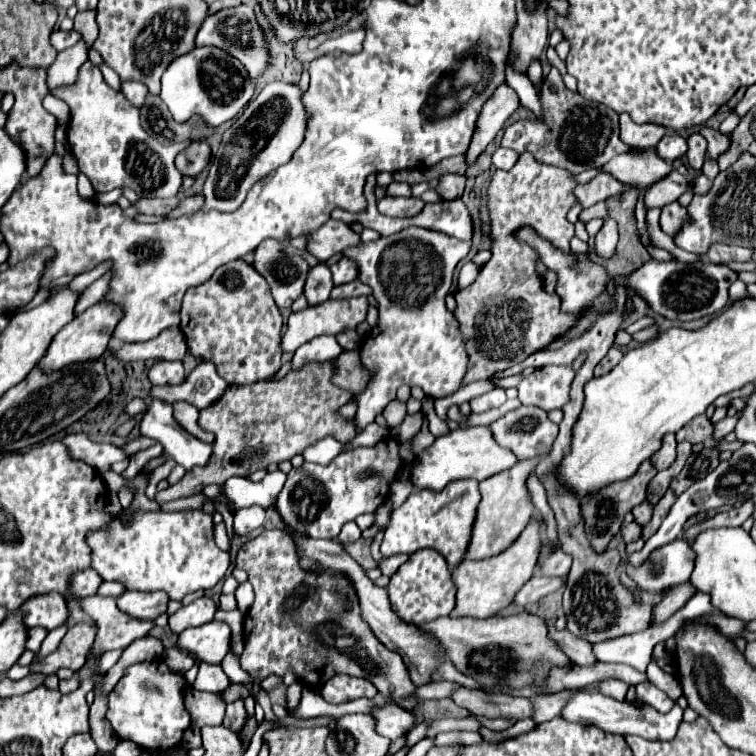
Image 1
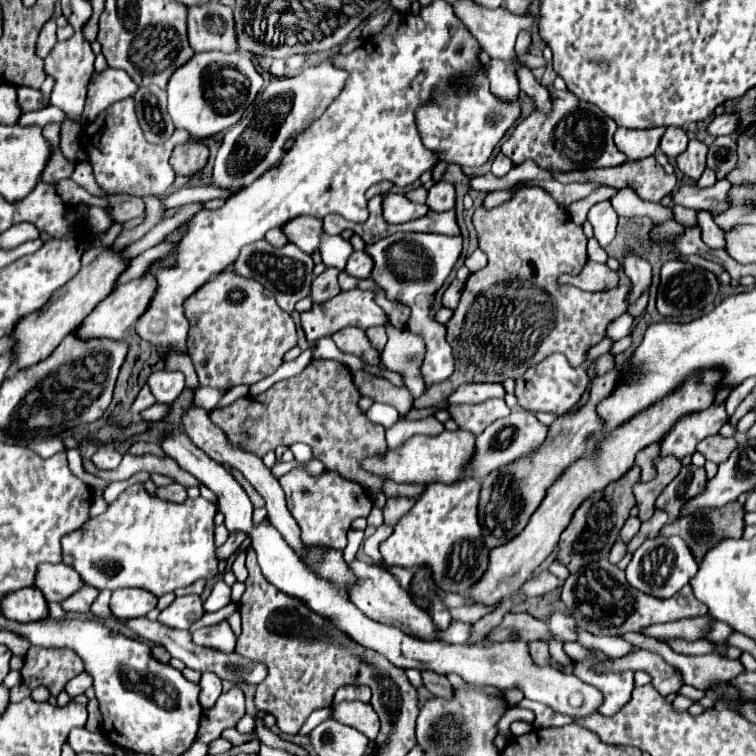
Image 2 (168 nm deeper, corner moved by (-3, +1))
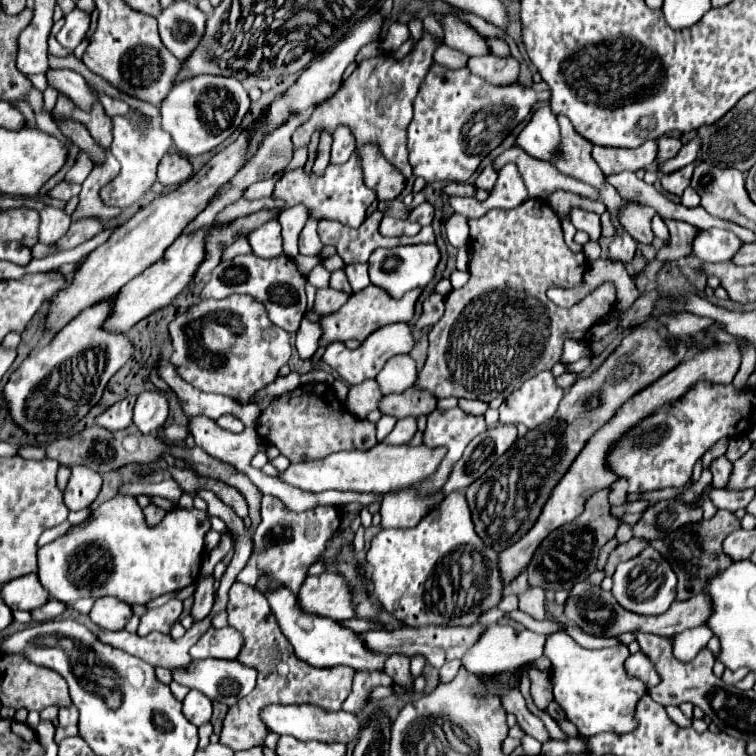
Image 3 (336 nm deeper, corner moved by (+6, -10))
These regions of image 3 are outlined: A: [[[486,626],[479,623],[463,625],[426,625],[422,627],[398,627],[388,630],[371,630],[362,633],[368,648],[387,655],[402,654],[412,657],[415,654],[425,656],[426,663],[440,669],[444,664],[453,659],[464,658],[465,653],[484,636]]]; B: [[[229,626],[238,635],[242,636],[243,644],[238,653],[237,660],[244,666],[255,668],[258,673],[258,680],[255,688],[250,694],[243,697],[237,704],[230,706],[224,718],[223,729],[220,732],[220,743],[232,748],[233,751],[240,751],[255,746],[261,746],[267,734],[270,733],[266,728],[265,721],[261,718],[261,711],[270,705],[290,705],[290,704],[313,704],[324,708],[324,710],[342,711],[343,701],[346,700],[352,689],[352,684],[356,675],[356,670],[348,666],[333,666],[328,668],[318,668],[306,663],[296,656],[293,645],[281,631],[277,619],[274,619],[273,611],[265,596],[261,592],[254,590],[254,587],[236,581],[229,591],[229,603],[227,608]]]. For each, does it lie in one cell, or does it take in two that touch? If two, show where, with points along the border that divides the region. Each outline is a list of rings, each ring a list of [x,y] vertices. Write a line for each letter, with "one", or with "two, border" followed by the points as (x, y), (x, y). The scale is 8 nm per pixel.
A: one
B: one

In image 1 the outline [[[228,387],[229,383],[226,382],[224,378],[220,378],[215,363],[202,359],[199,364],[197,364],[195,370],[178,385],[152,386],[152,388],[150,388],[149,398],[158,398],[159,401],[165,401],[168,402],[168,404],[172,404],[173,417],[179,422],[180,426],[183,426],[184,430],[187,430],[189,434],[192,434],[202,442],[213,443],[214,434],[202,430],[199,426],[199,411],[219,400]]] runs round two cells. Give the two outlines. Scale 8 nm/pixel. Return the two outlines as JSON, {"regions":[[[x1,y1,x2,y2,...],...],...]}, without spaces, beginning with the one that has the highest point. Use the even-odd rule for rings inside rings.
{"regions":[[[202,359,178,385,152,386,149,398,172,404,178,401,189,402,198,409,205,408,223,396,229,383,220,378,215,363]],[[184,401,174,402,172,408,173,417,179,422,180,426,183,426,184,430,187,430,189,434,192,434,202,442,213,443,214,434,202,430,199,426,198,419,200,409]]]}

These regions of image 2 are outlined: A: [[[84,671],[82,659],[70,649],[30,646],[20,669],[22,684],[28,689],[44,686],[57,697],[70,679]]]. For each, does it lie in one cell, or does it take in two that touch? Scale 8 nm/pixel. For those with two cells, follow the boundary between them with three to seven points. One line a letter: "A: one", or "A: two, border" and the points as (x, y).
A: one

